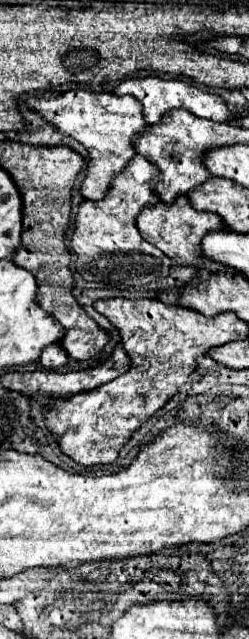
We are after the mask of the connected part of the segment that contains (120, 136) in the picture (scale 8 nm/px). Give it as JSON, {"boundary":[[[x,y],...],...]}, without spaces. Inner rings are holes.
{"boundary":[[[72,89],[68,93],[56,97],[28,97],[28,109],[34,109],[54,125],[62,135],[68,135],[82,143],[88,149],[88,167],[86,177],[80,183],[80,193],[84,199],[98,201],[106,195],[110,181],[118,171],[126,167],[126,163],[136,155],[132,147],[132,137],[146,129],[146,121],[142,117],[142,105],[138,99],[126,95],[116,97],[110,93],[90,93],[84,89]]]}

